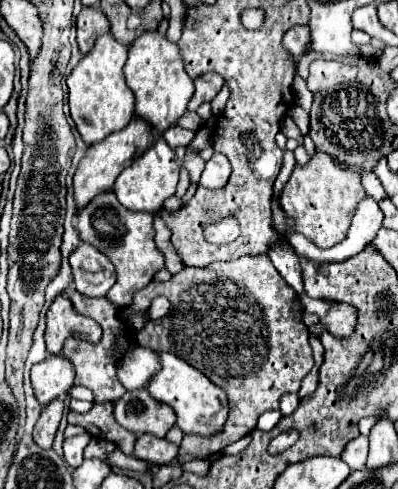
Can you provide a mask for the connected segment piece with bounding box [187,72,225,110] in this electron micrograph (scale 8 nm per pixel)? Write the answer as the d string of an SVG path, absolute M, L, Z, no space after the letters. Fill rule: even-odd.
M205 72L203 76L195 78L193 80L195 92L193 92L193 98L189 100L189 106L187 108L189 110L197 110L203 102L211 102L217 96L217 92L221 90L223 82L225 80L219 74L215 74L215 72Z

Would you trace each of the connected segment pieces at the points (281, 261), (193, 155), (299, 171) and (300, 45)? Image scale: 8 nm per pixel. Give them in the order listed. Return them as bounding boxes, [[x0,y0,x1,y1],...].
[[269,238,303,294],[183,148,205,182],[279,152,367,248],[283,26,311,58]]

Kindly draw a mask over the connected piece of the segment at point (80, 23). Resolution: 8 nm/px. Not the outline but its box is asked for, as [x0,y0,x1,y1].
[77,8,109,56]

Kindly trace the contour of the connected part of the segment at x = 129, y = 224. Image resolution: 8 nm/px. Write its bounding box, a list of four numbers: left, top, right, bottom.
[77,192,165,308]

